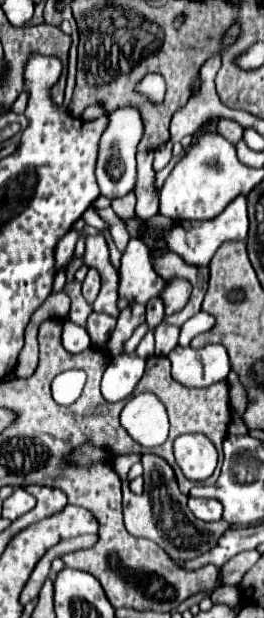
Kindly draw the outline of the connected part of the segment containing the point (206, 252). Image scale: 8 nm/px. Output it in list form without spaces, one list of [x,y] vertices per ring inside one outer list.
[[[236,197],[218,217],[210,221],[176,221],[174,227],[166,233],[166,229],[156,229],[156,235],[164,239],[166,247],[180,255],[184,263],[196,265],[196,267],[206,267],[210,265],[216,249],[224,241],[236,241],[236,239],[246,239],[248,235],[248,213],[246,213],[246,197]]]

